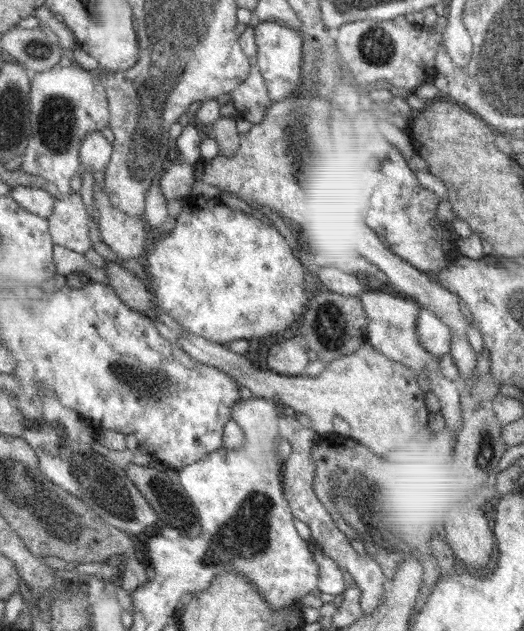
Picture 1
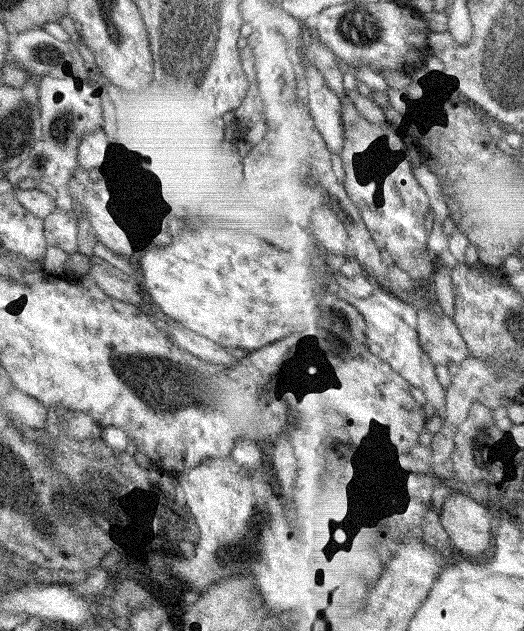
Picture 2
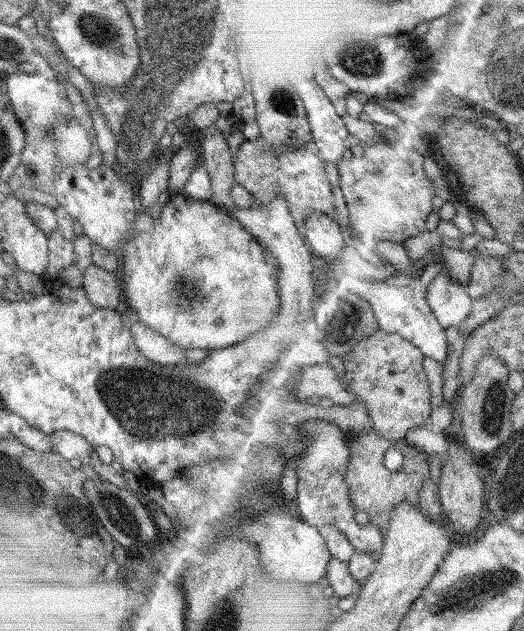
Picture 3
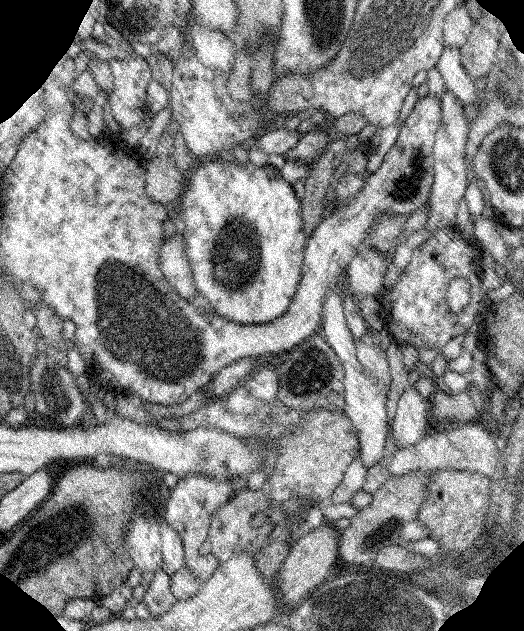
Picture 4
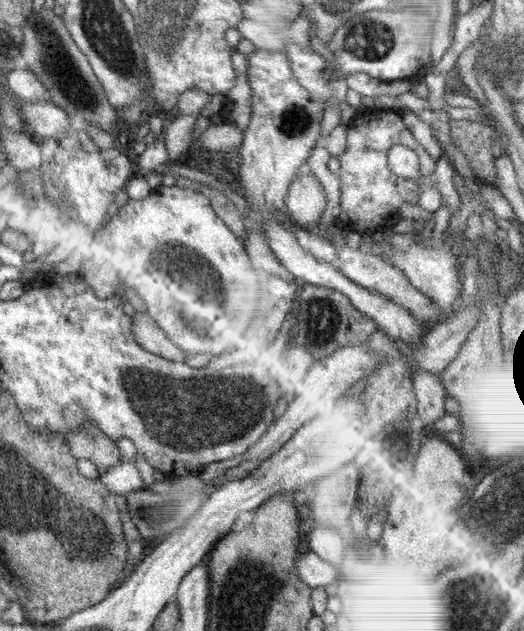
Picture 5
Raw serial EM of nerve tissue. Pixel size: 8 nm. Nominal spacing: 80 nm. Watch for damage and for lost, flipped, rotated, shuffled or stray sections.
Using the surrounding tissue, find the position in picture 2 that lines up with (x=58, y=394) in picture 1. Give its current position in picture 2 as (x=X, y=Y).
(x=61, y=388)

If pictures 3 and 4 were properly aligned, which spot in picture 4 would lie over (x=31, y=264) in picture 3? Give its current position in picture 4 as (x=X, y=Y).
(x=117, y=121)

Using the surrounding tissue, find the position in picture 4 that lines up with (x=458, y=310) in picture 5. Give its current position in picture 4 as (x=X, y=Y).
(x=417, y=442)

